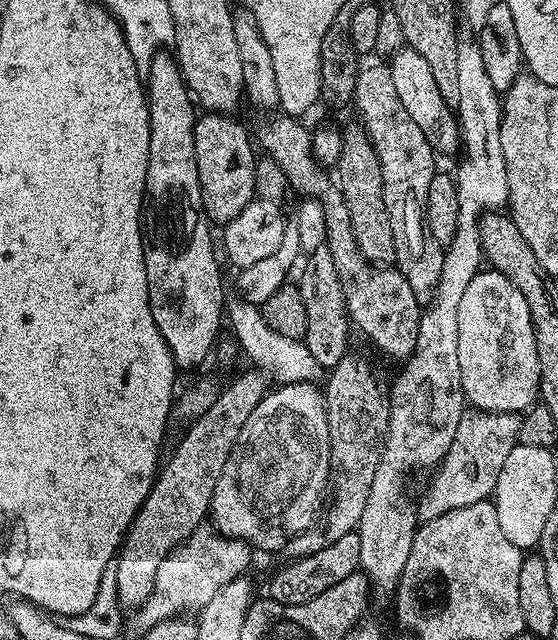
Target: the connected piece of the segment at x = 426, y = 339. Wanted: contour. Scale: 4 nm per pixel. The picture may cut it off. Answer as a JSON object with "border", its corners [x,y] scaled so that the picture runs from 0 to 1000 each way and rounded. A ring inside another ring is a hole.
{"border":[[[851,63],[824,64],[821,73],[821,155],[814,161],[814,175],[821,184],[824,197],[824,225],[828,228],[828,241],[832,247],[824,252],[824,259],[814,264],[817,278],[817,291],[821,292],[821,361],[814,364],[814,373],[796,389],[796,409],[792,411],[792,430],[785,430],[785,448],[778,455],[772,470],[758,478],[753,491],[753,509],[749,511],[749,536],[738,556],[722,566],[717,584],[710,589],[710,597],[701,597],[695,622],[699,623],[699,661],[695,663],[695,678],[688,683],[688,698],[681,703],[681,722],[677,723],[677,736],[670,736],[670,755],[663,764],[663,780],[656,780],[656,798],[649,798],[649,811],[645,813],[643,836],[649,848],[649,861],[645,863],[645,889],[663,903],[663,914],[668,922],[681,920],[681,927],[688,933],[701,934],[710,925],[710,909],[717,906],[717,894],[724,889],[728,873],[735,873],[735,855],[742,848],[742,836],[749,825],[749,789],[744,781],[737,783],[729,777],[731,752],[724,744],[737,733],[753,733],[758,727],[780,730],[794,720],[796,713],[803,708],[806,692],[814,686],[814,673],[821,673],[821,661],[832,653],[835,644],[835,622],[828,611],[828,580],[821,580],[821,473],[828,473],[828,459],[835,455],[835,448],[842,448],[842,436],[849,436],[853,428],[862,425],[864,409],[867,408],[867,392],[860,378],[860,341],[876,330],[896,330],[909,322],[910,317],[910,288],[907,286],[907,248],[900,248],[900,223],[896,222],[896,178],[900,175],[900,148],[885,136],[885,130],[878,127],[875,113],[871,113],[869,94],[864,92],[864,80],[858,69]]]}

